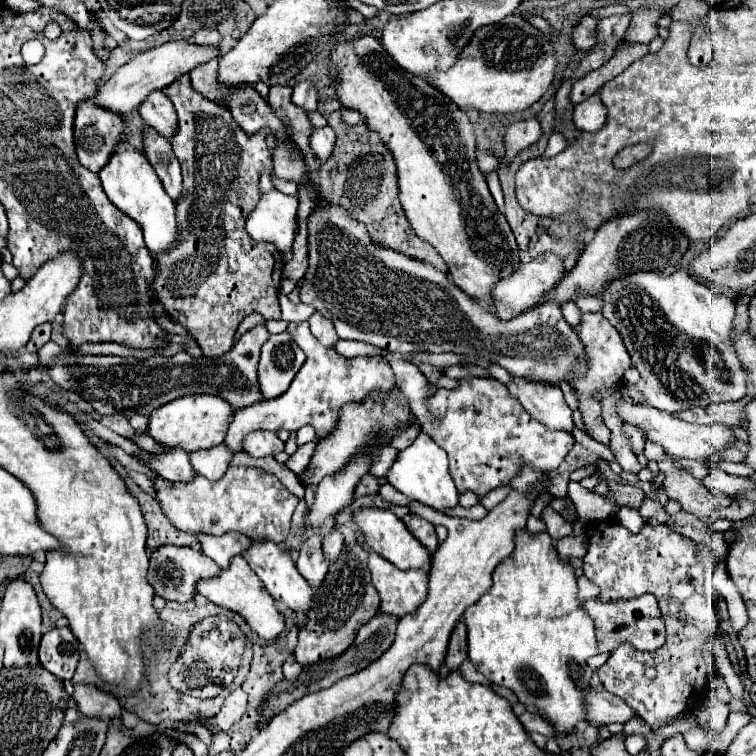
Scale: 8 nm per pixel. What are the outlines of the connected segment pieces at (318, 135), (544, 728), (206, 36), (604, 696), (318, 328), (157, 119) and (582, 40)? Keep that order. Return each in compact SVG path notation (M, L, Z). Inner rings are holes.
M314 127L312 129L312 135L310 135L310 149L314 151L314 155L322 161L322 159L328 159L328 155L332 153L332 147L334 147L334 131L332 127Z
M522 713L520 715L520 723L524 725L524 729L528 731L528 733L542 733L542 735L546 735L546 737L552 737L552 727L548 727L548 723L544 723L544 719L540 719L538 715L532 715L532 713Z
M200 29L194 33L194 43L202 47L218 47L222 41L222 35L214 29Z
M592 689L588 693L588 723L626 723L634 717L632 707L628 707L620 697L608 693L606 689Z
M318 311L310 317L310 325L312 325L312 333L316 335L316 339L326 345L326 347L334 347L334 343L338 341L338 335L336 335L336 330L332 321L324 319Z
M160 89L152 91L146 97L146 101L138 107L138 113L144 123L154 127L166 139L176 129L176 111L172 107L172 101Z
M582 15L580 21L574 25L574 31L572 31L572 43L578 47L578 49L592 49L596 45L596 19L590 17L590 15Z

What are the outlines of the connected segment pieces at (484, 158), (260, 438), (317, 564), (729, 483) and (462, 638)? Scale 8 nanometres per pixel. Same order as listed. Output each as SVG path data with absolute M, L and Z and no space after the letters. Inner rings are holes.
M478 153L478 167L480 167L482 175L486 175L488 171L492 171L492 169L498 167L498 159L492 157L492 155L488 155L488 153Z
M254 431L248 439L244 439L244 449L252 457L266 457L280 453L284 449L284 441L272 431Z
M322 547L316 551L300 551L298 555L298 561L296 561L296 567L300 571L300 575L314 587L318 589L320 583L324 581L326 577L326 571L328 571L328 561L324 559L324 553L322 553Z
M710 469L708 477L702 479L702 485L706 485L706 489L716 489L722 491L726 495L736 495L740 491L748 491L754 485L746 479L746 477L736 477L736 475L728 475L722 469Z
M458 621L454 627L454 635L450 637L450 647L448 647L448 655L446 655L446 667L448 671L460 669L460 665L468 659L468 631L466 631L466 623Z

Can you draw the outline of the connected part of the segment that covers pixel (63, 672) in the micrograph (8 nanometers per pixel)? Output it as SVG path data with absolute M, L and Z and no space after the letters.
M54 627L44 633L40 643L40 663L58 679L72 679L80 647L68 627Z

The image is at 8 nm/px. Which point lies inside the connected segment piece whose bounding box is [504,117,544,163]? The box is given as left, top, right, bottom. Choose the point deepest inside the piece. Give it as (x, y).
(522, 134)

